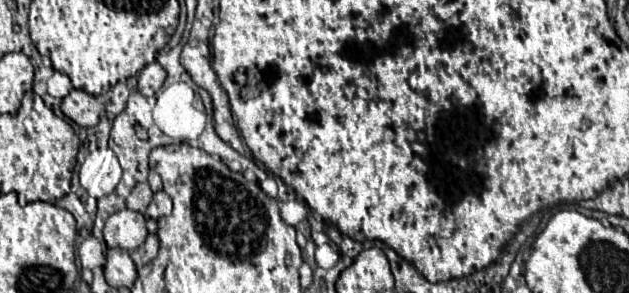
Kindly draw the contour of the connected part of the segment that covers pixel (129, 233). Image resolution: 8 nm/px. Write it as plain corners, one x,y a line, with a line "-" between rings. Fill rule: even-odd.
129,208
119,210
111,214
105,220
103,236
109,248
123,248
123,250
135,250
139,248
145,238
147,238
147,228
145,228
145,218
141,212
133,212

